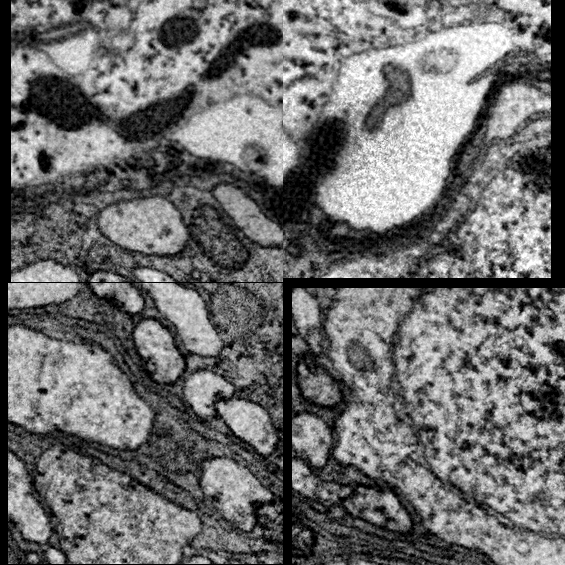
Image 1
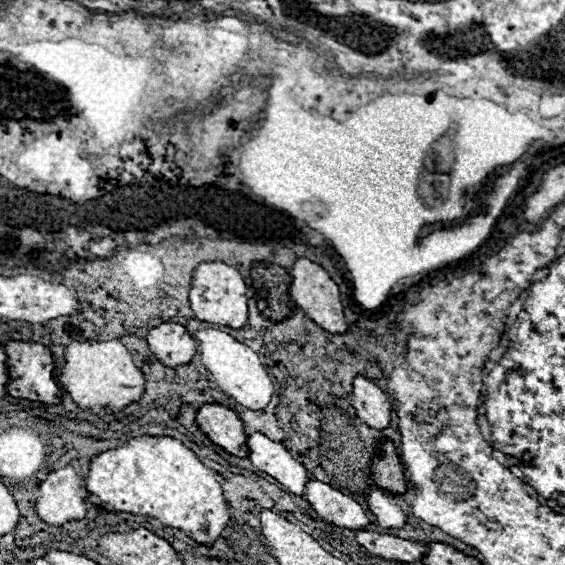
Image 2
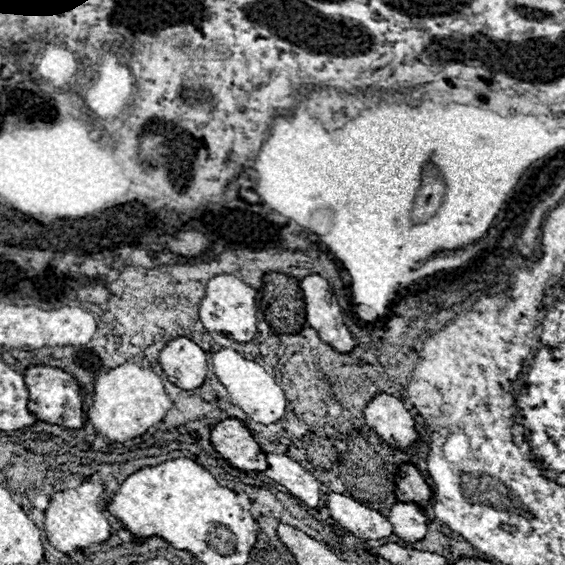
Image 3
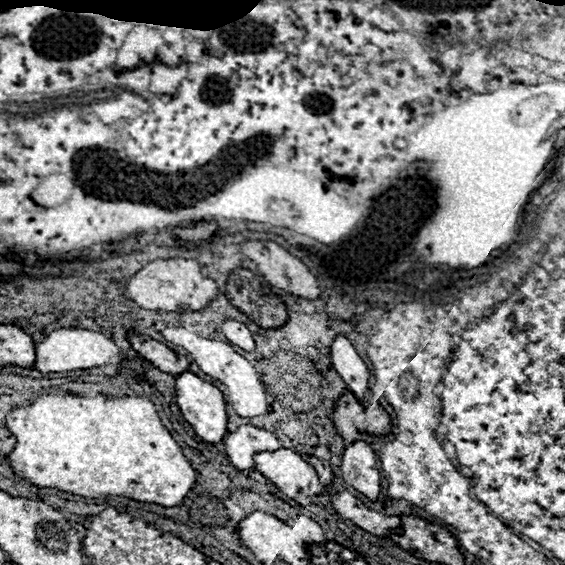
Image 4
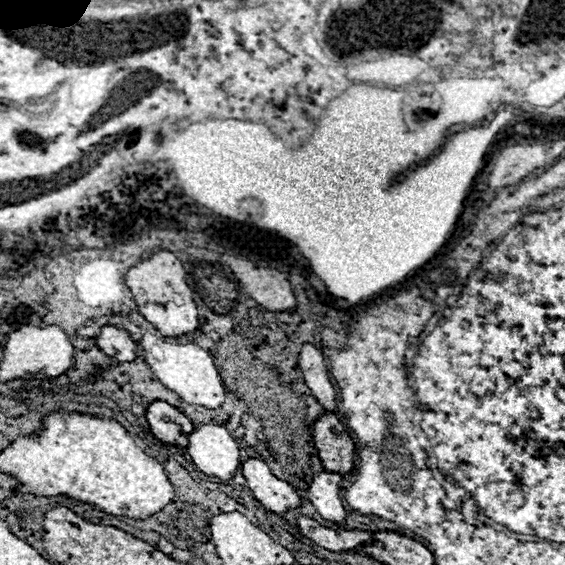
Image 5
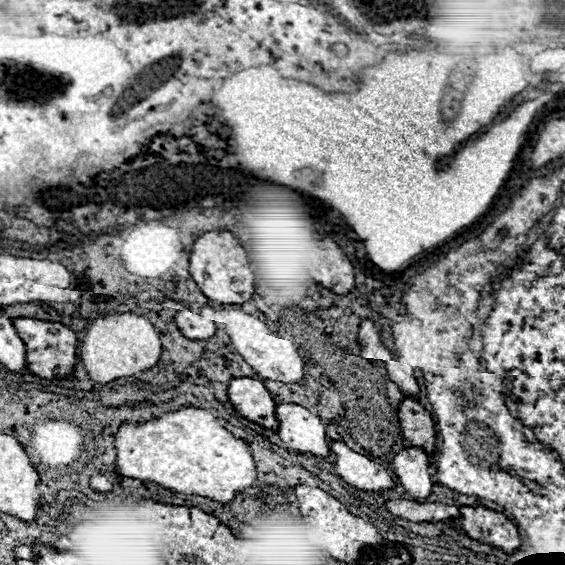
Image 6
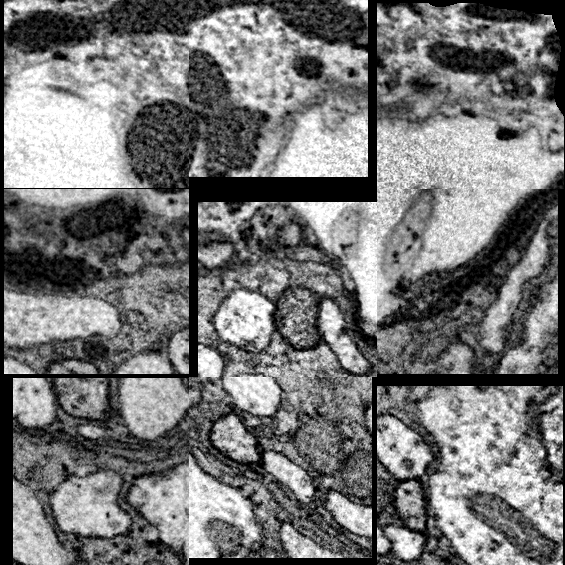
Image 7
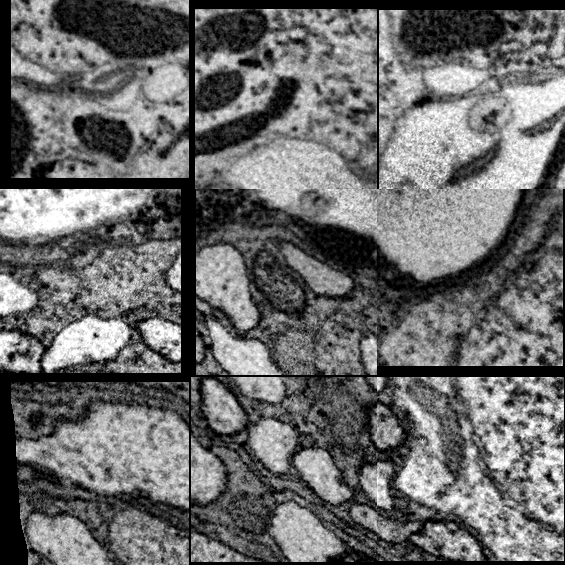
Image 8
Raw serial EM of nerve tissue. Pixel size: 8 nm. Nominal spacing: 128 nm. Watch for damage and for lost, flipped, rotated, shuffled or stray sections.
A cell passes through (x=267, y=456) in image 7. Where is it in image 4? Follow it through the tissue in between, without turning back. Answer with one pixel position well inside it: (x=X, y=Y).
(x=240, y=445)

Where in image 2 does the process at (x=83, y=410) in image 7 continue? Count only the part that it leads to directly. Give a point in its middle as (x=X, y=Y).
(x=31, y=365)

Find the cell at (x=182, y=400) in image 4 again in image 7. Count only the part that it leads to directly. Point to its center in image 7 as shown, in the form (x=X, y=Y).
(x=229, y=437)

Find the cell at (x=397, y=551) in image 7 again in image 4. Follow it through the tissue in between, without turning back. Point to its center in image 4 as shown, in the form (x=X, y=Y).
(x=360, y=469)

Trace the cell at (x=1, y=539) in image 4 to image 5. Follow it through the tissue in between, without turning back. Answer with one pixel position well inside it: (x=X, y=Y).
(x=4, y=553)

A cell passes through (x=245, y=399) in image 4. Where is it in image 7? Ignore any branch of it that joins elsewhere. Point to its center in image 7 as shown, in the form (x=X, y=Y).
(x=253, y=388)

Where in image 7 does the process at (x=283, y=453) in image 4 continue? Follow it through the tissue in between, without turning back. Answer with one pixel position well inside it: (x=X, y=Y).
(x=360, y=520)

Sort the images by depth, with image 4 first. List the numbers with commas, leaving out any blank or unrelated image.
4, 1, 8, 5, 6, 2, 3, 7

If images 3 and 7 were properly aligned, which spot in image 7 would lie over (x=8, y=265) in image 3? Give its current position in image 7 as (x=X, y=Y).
(x=13, y=244)

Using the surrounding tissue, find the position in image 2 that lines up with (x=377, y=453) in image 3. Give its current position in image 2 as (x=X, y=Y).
(x=370, y=451)

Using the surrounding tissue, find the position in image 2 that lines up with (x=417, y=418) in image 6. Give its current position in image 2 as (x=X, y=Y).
(x=378, y=442)

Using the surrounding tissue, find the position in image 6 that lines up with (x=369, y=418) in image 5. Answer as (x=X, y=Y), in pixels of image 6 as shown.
(x=442, y=384)

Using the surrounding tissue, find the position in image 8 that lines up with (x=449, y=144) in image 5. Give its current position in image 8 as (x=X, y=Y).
(x=515, y=159)

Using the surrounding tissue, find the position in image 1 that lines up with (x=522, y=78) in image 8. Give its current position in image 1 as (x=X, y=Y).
(x=460, y=34)

